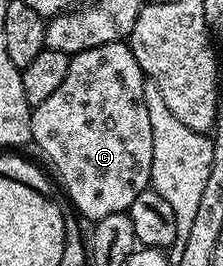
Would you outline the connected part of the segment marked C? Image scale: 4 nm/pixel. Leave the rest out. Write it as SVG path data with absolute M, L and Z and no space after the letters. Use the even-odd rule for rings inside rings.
M125 40L104 43L102 46L94 46L91 49L82 49L70 57L70 65L66 69L64 79L44 103L33 106L30 115L30 136L33 144L38 144L42 148L42 153L54 164L54 169L58 172L58 177L62 180L62 185L66 188L66 193L70 196L70 201L75 210L83 218L90 217L91 222L100 220L104 215L116 215L129 210L130 204L150 185L150 168L152 167L152 123L148 119L148 107L144 99L144 87L147 78L142 72L142 68L136 63L136 55L131 51L129 44Z

